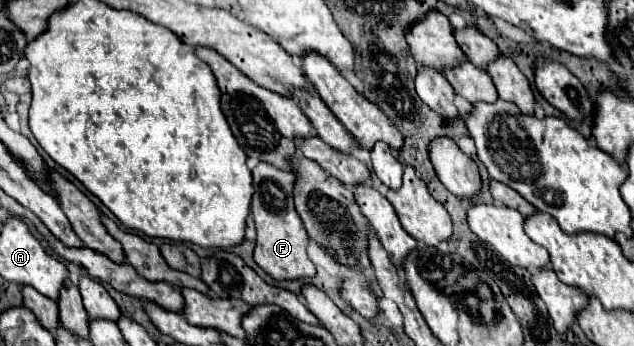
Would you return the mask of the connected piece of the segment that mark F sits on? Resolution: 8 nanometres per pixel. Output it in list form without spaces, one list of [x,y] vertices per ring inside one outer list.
[[[260,162],[254,170],[254,198],[252,198],[252,216],[256,222],[256,248],[254,260],[256,264],[274,280],[304,280],[314,278],[316,268],[306,254],[308,234],[294,210],[292,200],[292,172],[278,170],[266,162]]]

